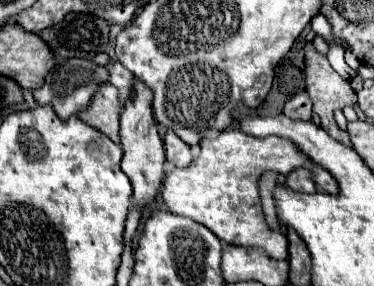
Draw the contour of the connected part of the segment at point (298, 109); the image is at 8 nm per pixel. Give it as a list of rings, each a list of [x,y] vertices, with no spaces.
[[[306,92],[294,94],[283,108],[283,114],[293,120],[310,121],[312,113],[312,102]]]

